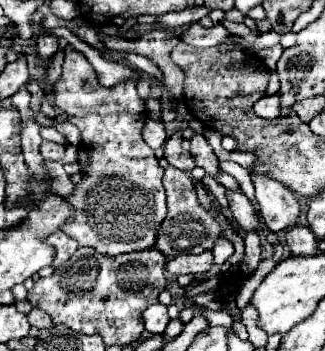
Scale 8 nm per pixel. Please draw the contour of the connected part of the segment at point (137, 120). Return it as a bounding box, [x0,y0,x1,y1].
[54,46,166,256]

